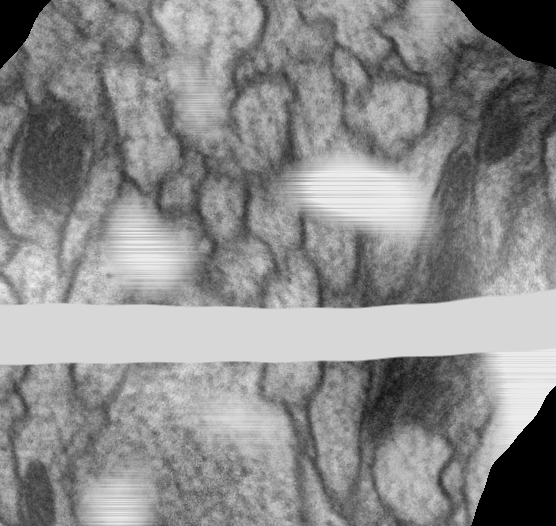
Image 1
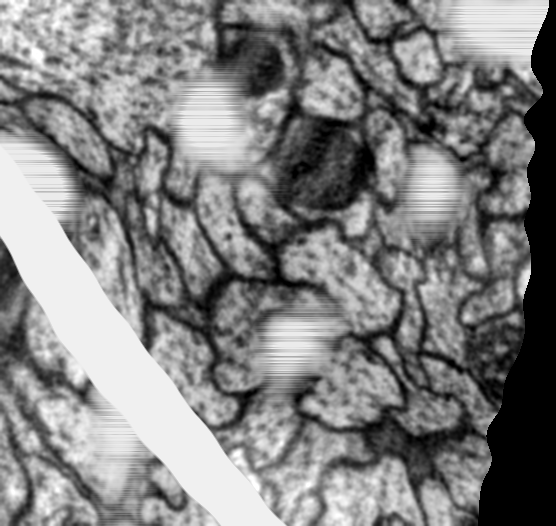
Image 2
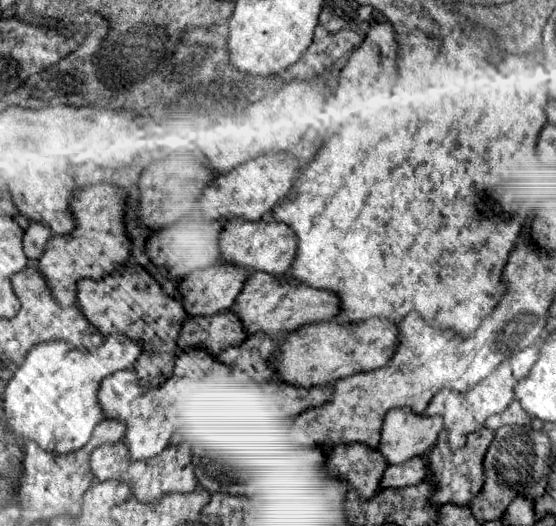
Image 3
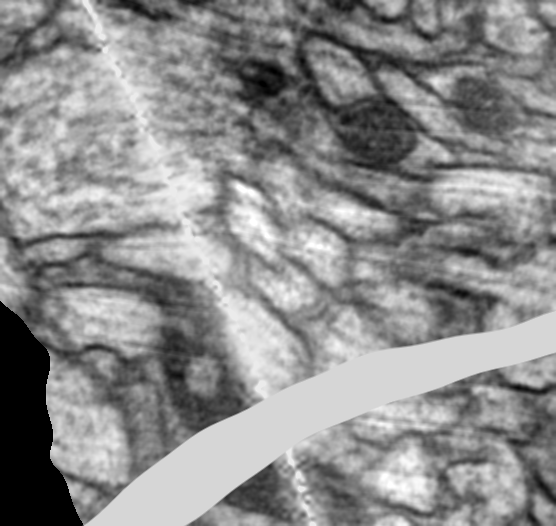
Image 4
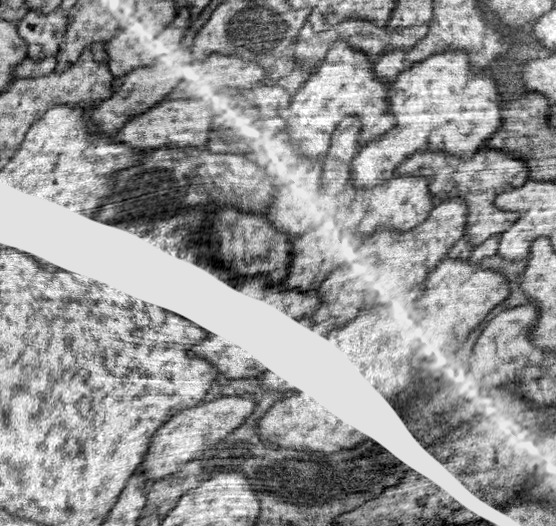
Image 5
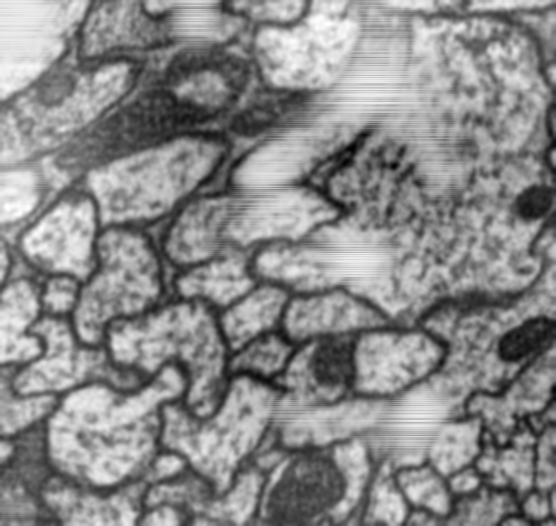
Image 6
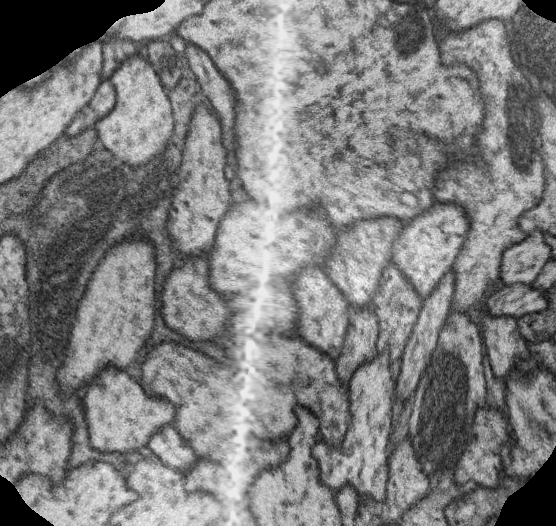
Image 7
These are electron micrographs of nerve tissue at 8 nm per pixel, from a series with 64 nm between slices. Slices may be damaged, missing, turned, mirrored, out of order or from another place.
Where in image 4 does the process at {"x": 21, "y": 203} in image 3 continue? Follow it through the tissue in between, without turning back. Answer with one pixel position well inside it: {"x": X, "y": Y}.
{"x": 409, "y": 472}

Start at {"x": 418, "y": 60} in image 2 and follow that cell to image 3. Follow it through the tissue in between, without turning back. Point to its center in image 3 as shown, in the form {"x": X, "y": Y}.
{"x": 404, "y": 436}

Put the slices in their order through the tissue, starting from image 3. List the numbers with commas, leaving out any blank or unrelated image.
3, 1, 7, 6, 4, 5, 2

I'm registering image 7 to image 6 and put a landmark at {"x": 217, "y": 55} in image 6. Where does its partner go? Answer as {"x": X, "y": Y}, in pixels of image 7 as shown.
{"x": 86, "y": 163}

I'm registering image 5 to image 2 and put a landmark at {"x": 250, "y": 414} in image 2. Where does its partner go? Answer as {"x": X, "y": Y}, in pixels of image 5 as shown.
{"x": 452, "y": 200}

